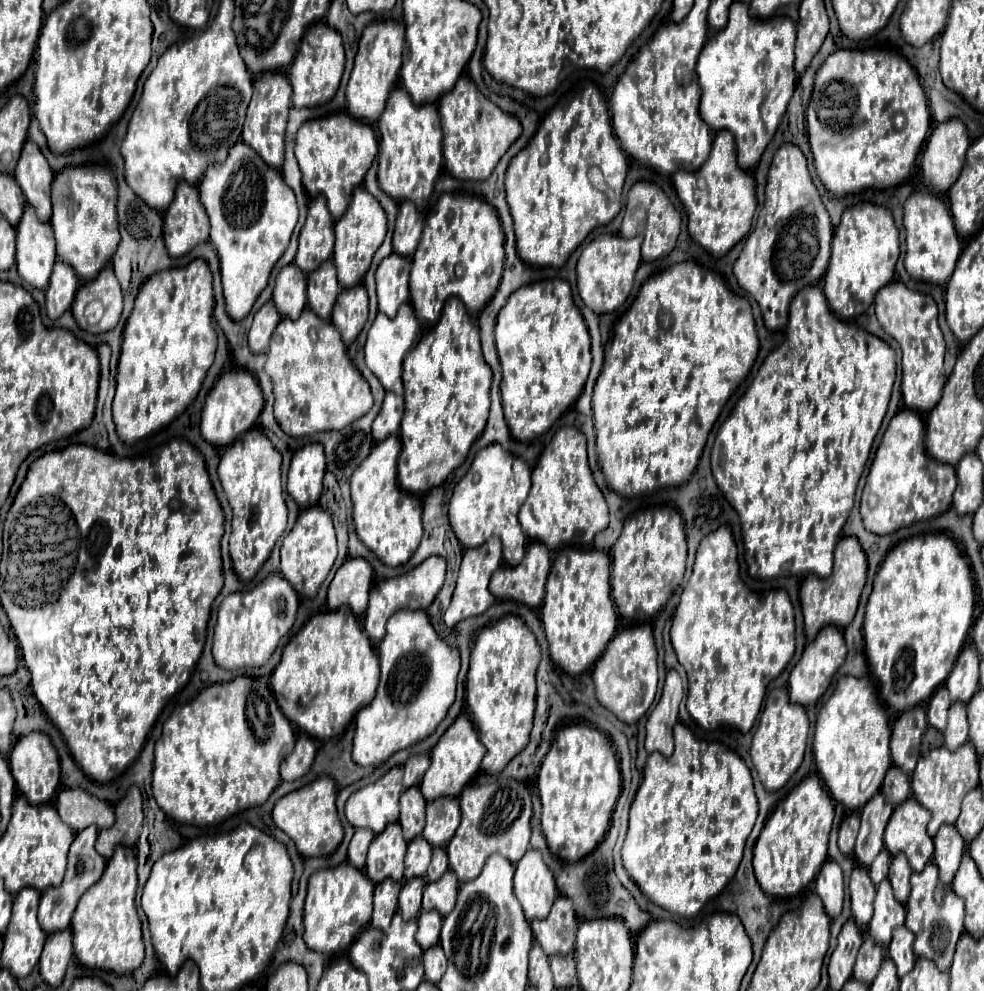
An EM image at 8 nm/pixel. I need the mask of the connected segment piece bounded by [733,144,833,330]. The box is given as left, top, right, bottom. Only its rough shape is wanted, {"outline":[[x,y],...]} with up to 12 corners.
{"outline":[[781,146],[733,266],[769,330],[823,278],[833,224]]}

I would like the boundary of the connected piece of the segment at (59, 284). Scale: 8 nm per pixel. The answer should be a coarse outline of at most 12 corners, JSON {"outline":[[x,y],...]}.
{"outline":[[55,262],[47,296],[47,316],[57,320],[73,304],[79,278]]}

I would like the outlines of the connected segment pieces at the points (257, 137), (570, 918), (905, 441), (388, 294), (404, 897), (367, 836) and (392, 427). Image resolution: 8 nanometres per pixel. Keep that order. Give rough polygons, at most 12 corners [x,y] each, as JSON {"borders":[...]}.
{"borders":[[[289,80],[253,82],[243,142],[281,170],[291,108]],[[565,896],[543,922],[531,922],[547,956],[571,954],[577,918]],[[915,410],[889,422],[861,498],[885,536],[951,508],[955,468],[929,458]],[[411,260],[377,268],[379,312],[393,318],[409,300]],[[425,880],[403,884],[399,910],[405,920],[421,912]],[[357,828],[349,844],[349,864],[365,866],[367,848],[375,838],[369,828]],[[387,392],[373,422],[377,442],[399,434],[403,398]]]}

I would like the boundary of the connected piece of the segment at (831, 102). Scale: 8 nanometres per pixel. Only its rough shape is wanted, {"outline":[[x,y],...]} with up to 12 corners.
{"outline":[[837,50],[807,136],[837,198],[901,184],[931,114],[913,66]]}

